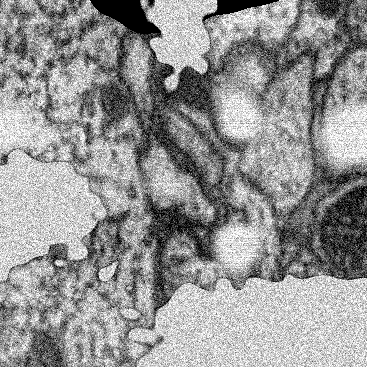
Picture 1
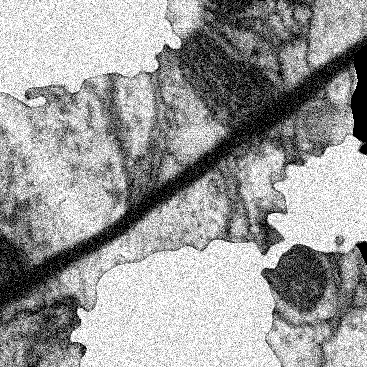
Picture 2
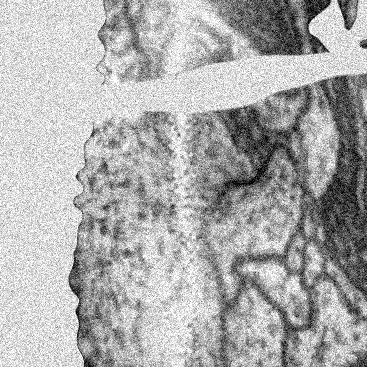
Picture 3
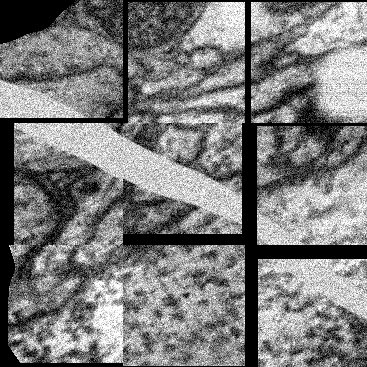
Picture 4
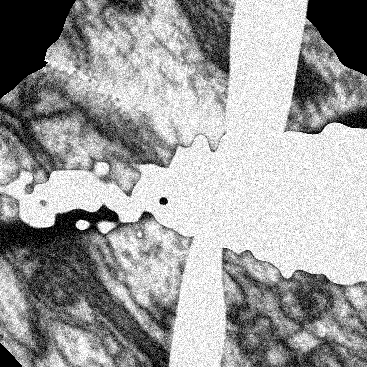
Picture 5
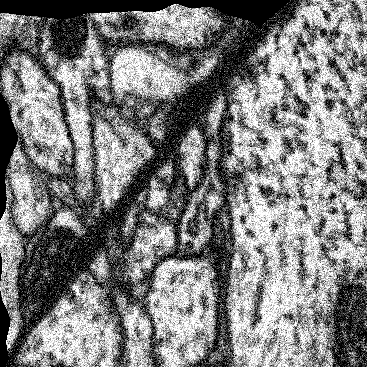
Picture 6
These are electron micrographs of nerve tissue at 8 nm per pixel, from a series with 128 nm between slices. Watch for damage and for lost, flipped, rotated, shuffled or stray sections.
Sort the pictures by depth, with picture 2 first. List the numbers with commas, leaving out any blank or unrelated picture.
2, 3, 5, 6, 1, 4

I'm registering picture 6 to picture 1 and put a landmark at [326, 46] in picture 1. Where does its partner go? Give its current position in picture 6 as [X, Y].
[66, 66]

